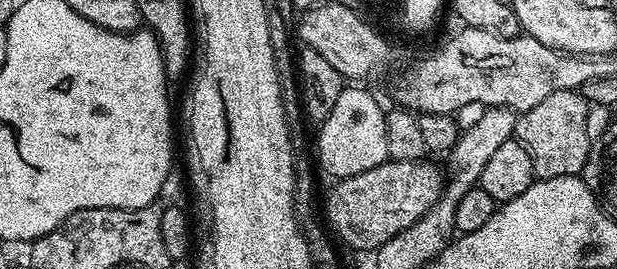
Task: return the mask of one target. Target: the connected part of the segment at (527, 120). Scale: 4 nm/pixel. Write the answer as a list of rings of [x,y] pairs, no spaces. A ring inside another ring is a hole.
[[[564,90],[551,92],[551,96],[518,117],[515,138],[527,148],[538,179],[571,178],[584,171],[591,145],[589,113],[591,107],[580,90]]]

